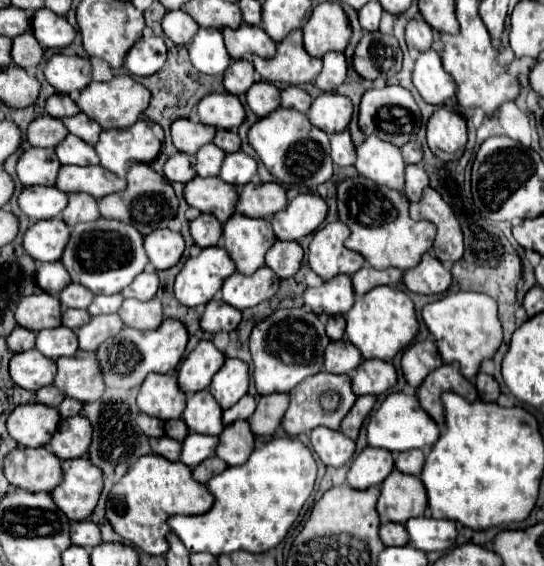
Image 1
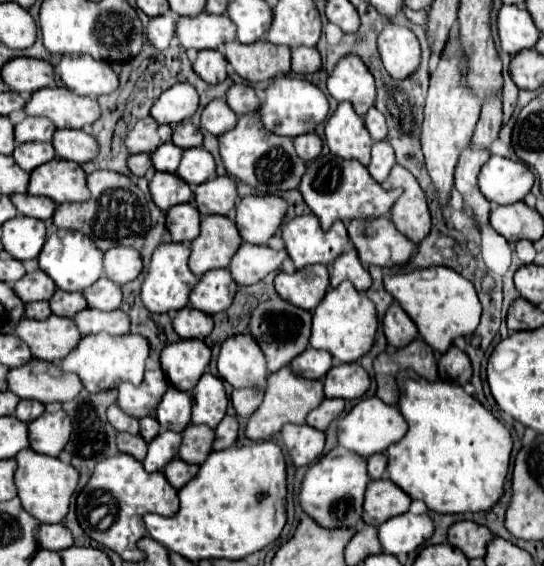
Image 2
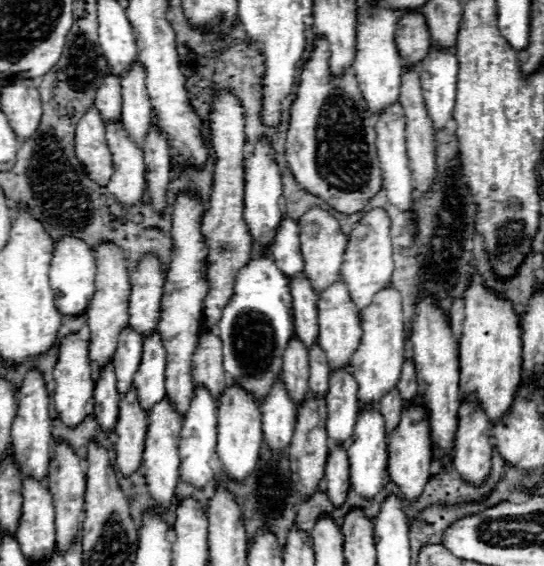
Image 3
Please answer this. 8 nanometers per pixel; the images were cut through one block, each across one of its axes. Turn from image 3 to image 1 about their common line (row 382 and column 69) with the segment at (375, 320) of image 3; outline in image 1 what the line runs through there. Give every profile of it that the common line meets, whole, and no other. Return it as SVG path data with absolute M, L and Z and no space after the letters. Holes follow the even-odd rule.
M78 350L70 358L58 358L56 364L58 374L54 378L54 386L64 390L66 396L80 402L96 402L106 392L94 352Z

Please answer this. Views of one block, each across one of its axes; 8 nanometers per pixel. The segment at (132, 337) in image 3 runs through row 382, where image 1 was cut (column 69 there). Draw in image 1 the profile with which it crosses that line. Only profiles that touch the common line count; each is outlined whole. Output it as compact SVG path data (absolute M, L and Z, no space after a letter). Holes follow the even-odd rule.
M76 114L76 116L70 116L70 118L62 118L64 126L70 130L70 134L82 138L84 142L88 144L96 144L98 142L98 136L102 132L100 124L94 122L92 118L88 118L86 114Z

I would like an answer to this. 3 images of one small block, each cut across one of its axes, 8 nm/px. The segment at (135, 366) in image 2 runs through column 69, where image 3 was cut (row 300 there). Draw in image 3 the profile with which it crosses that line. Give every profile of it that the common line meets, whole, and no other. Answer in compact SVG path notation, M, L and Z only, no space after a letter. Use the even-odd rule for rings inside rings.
M372 208L370 212L366 212L362 216L362 220L350 232L346 252L344 252L344 264L340 268L340 280L346 282L348 292L350 292L352 300L356 302L360 312L372 302L376 292L390 282L392 270L394 270L394 262L392 262L390 218L388 218L386 210Z

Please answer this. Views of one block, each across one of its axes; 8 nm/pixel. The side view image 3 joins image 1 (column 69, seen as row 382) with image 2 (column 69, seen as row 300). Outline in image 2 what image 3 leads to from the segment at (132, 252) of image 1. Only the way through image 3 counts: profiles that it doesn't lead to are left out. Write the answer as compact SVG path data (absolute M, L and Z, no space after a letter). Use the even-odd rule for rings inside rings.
M58 228L52 236L48 236L42 252L38 254L38 266L56 282L60 290L84 292L104 274L102 258L104 258L104 252L86 234L80 234L78 230Z

